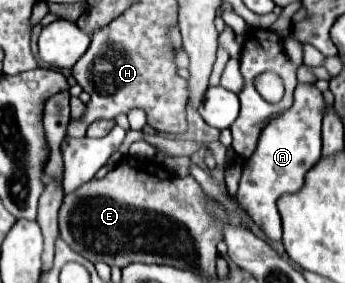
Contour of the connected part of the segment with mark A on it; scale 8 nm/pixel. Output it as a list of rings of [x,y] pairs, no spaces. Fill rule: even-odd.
[[[297,84],[293,106],[261,132],[257,150],[245,162],[237,198],[247,208],[251,220],[263,228],[269,240],[281,240],[281,220],[277,198],[285,192],[297,192],[303,186],[305,174],[321,158],[321,120],[325,98],[315,84]]]

